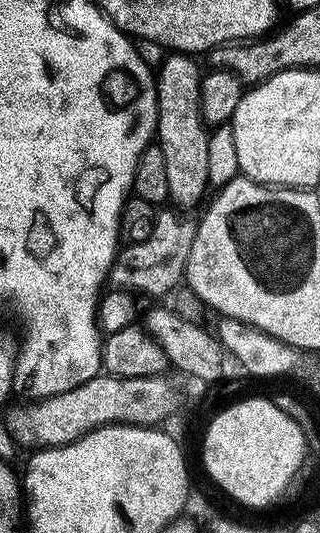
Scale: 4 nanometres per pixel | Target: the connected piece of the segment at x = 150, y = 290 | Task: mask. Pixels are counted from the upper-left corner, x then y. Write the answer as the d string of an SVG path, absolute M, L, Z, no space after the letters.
M165 208L158 213L155 230L143 244L125 246L120 251L117 263L113 265L111 282L118 291L130 291L134 295L150 294L153 298L161 298L169 294L177 285L184 283L189 268L191 248L195 244L198 223L192 222L185 214Z

